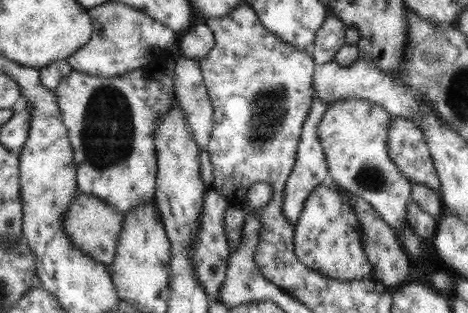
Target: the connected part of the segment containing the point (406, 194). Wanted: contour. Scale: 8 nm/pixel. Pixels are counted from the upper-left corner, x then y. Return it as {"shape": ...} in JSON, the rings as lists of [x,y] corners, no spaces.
{"shape":[[[352,98],[329,104],[317,125],[317,136],[326,156],[329,177],[341,188],[367,201],[389,228],[394,231],[402,230],[406,224],[408,225],[406,214],[407,205],[412,200],[412,182],[399,170],[387,150],[387,131],[392,116],[375,114],[375,110],[370,110],[369,106],[371,106],[369,101]]]}

